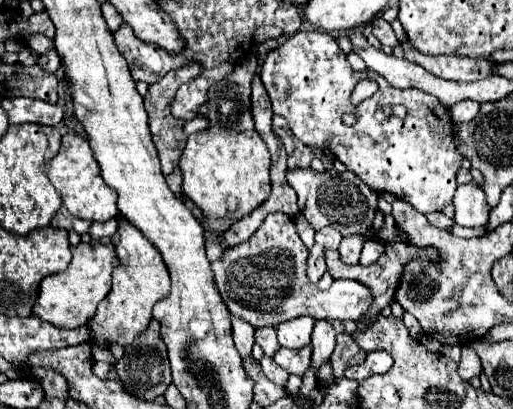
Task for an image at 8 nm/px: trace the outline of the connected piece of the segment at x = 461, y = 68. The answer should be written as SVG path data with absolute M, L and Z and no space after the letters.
M398 19L392 21L390 25L398 40L400 40L401 46L403 46L405 58L415 62L415 64L419 64L419 66L423 66L425 70L429 70L437 78L457 80L457 82L475 82L475 80L491 76L493 62L483 60L483 58L463 58L463 56L445 56L445 54L441 54L441 56L421 54L409 42Z

